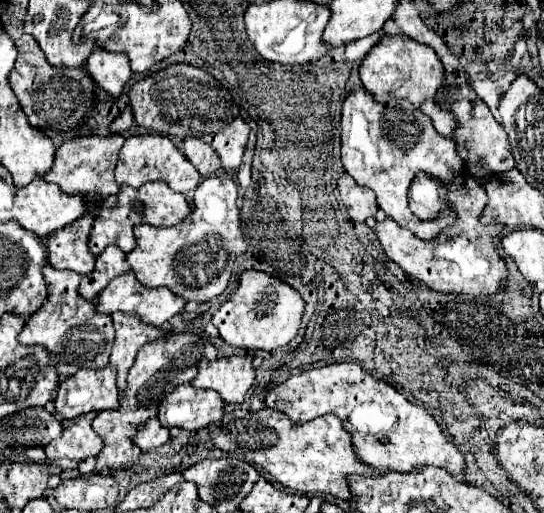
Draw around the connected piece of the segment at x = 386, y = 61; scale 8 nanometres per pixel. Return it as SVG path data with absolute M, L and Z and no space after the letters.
M400 33L384 35L380 39L380 43L374 45L368 51L368 55L364 57L364 61L360 65L360 79L362 79L364 89L368 93L372 93L372 97L378 103L388 101L390 97L408 99L416 109L420 109L424 115L428 115L432 119L432 123L440 135L450 137L450 139L454 137L454 131L458 127L456 117L450 115L450 111L444 111L434 99L436 91L444 79L444 65L428 45L418 43Z

